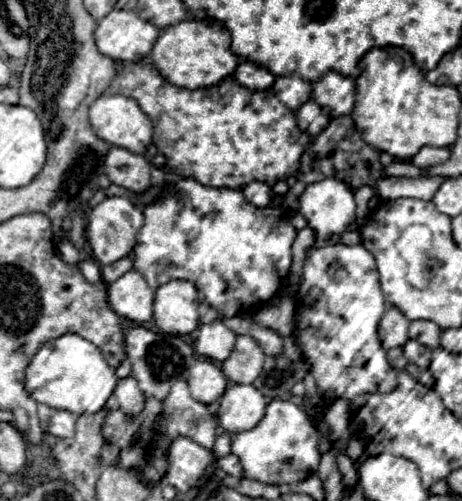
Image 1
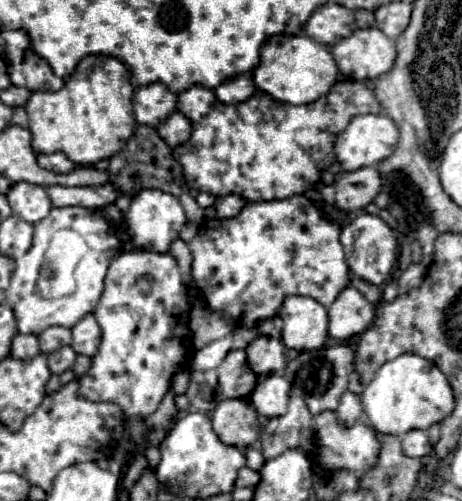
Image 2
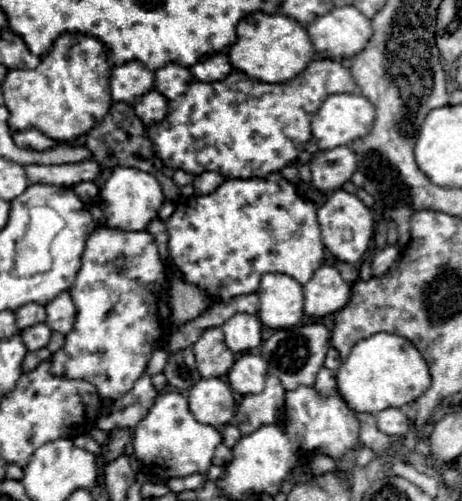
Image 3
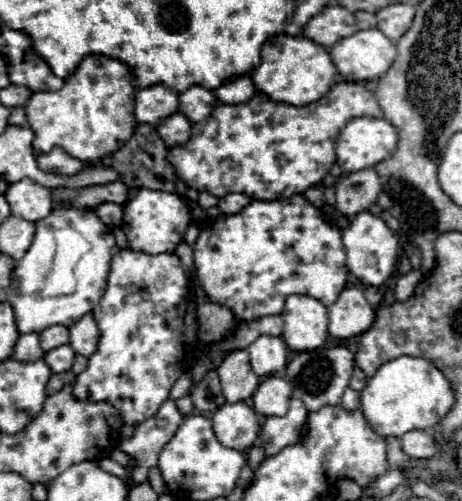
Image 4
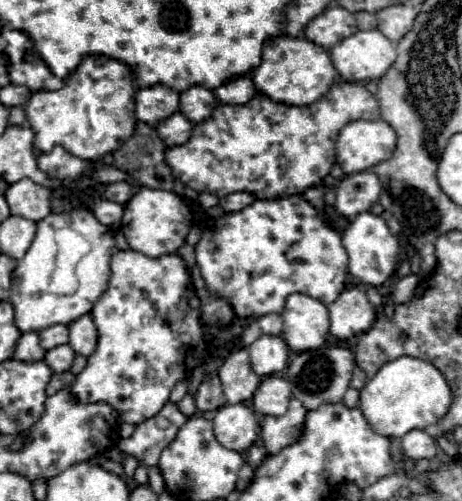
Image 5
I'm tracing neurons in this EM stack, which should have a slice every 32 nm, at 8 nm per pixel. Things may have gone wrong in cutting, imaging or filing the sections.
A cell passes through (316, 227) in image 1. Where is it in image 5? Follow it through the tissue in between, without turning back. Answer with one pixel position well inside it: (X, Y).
(157, 223)

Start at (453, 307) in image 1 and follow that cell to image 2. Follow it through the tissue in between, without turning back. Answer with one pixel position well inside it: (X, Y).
(35, 312)

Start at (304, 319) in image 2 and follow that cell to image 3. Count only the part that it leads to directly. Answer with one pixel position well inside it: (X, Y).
(281, 297)

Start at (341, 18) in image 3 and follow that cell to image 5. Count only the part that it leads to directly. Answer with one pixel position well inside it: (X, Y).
(367, 55)

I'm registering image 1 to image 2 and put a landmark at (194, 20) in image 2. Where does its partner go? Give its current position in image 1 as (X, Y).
(297, 8)

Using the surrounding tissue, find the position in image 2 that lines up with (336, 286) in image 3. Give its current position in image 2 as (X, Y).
(360, 308)

